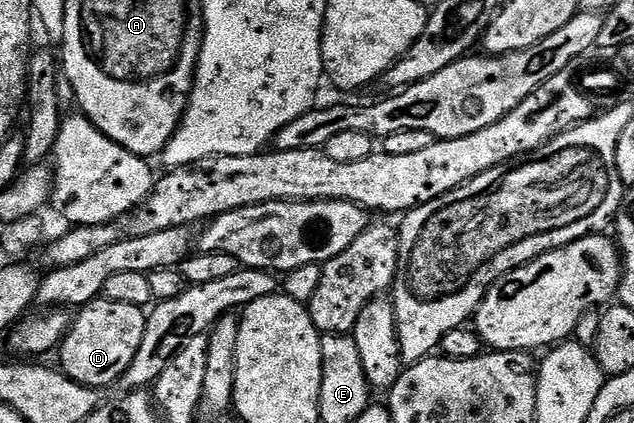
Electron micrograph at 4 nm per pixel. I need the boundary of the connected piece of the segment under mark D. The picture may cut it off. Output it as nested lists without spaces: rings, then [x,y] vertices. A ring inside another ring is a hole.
[[[101,296],[81,307],[73,315],[70,329],[66,331],[66,337],[60,343],[60,351],[62,350],[60,369],[62,373],[85,386],[107,388],[106,386],[112,385],[113,382],[115,385],[121,379],[122,373],[128,368],[128,364],[132,364],[132,360],[140,348],[140,340],[144,340],[146,315],[147,311],[143,307],[132,304],[116,304]]]

